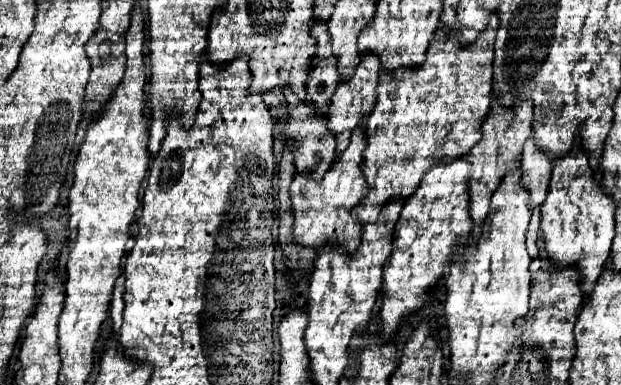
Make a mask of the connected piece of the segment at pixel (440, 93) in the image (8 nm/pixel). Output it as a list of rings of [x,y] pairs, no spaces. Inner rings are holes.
[[[490,16],[490,28],[484,30],[484,34],[480,34],[480,38],[478,38],[472,46],[466,46],[466,48],[460,46],[460,42],[458,42],[458,34],[436,36],[434,42],[432,42],[432,46],[428,48],[426,62],[424,62],[422,66],[418,66],[416,72],[406,72],[406,68],[400,68],[400,70],[396,70],[394,74],[386,74],[386,72],[382,72],[380,82],[378,82],[378,90],[376,90],[376,92],[378,92],[378,100],[376,100],[376,106],[374,106],[370,118],[366,120],[366,138],[368,138],[368,144],[366,144],[364,154],[362,154],[362,172],[364,172],[366,184],[368,184],[368,196],[364,198],[364,202],[360,202],[360,206],[352,208],[352,216],[354,216],[356,222],[360,222],[362,226],[376,222],[380,210],[382,210],[390,200],[394,200],[394,198],[400,198],[400,200],[410,198],[410,196],[416,192],[416,188],[420,186],[424,174],[426,174],[432,166],[436,166],[436,164],[444,164],[444,162],[454,162],[454,160],[466,156],[466,154],[472,150],[472,146],[482,138],[482,136],[480,136],[480,128],[482,128],[484,120],[486,120],[488,114],[490,114],[490,102],[492,102],[492,62],[494,62],[494,38],[496,38],[498,24],[500,24],[500,22],[498,22],[498,16]]]

